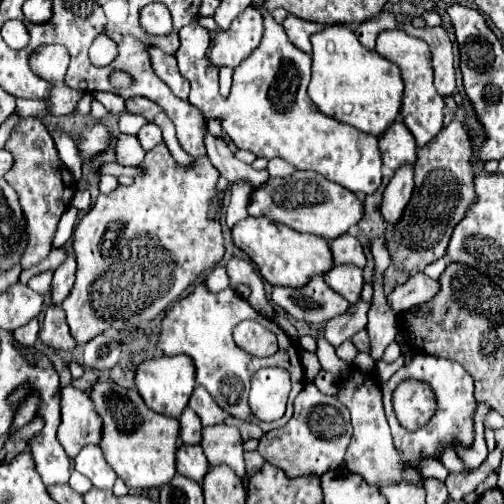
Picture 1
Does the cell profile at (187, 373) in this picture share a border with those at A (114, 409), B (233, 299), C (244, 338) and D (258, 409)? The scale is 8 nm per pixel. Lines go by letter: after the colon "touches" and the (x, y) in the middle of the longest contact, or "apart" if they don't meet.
A: touches (154, 410)
B: touches (183, 354)
C: apart
D: apart

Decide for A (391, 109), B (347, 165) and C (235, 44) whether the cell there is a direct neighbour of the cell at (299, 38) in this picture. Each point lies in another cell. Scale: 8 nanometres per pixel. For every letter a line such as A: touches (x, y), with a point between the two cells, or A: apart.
A: touches (311, 37)
B: touches (292, 42)
C: apart

